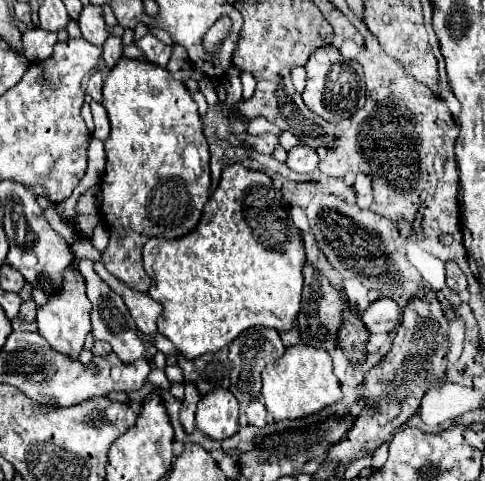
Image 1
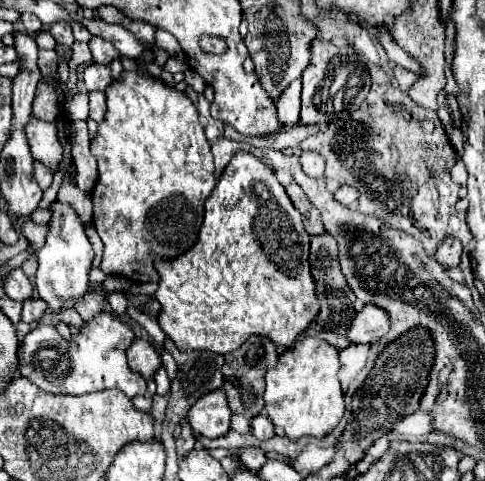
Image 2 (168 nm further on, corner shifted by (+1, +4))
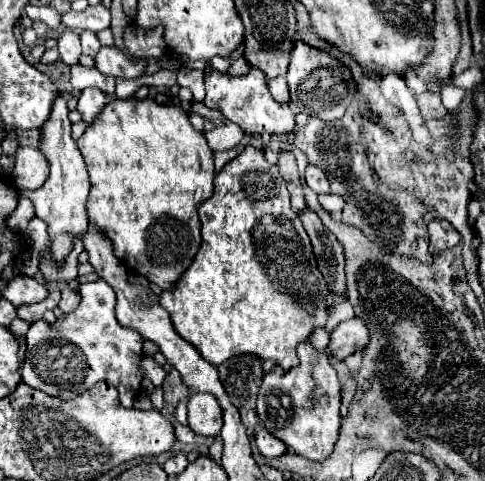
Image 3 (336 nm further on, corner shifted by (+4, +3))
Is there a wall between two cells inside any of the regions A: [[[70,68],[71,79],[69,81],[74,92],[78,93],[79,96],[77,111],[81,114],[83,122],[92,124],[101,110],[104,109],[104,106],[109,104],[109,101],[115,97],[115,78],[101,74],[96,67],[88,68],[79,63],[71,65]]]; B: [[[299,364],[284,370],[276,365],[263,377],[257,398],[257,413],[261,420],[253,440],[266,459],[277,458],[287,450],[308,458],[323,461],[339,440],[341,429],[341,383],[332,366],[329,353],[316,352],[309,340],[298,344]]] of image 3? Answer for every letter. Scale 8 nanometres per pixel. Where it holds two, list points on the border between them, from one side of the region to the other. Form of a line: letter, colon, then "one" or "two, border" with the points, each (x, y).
A: two, border (77, 92), (85, 87), (94, 86), (99, 88), (110, 99)
B: two, border (260, 426), (270, 431), (288, 449)

